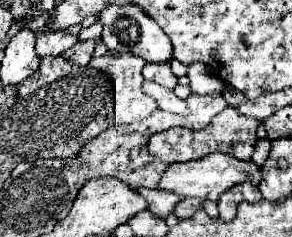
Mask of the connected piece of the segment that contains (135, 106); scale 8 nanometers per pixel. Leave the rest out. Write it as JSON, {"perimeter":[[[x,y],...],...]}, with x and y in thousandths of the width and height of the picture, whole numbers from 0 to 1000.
{"perimeter":[[[373,211],[360,236],[318,245],[305,278],[346,287],[387,321],[401,380],[408,515],[428,523],[428,506],[497,506],[545,456],[538,430],[517,405],[503,405],[483,371],[490,354],[483,295],[497,278],[497,253]]]}

